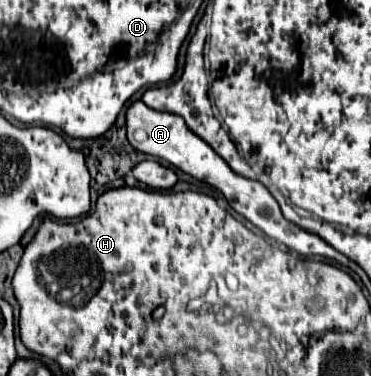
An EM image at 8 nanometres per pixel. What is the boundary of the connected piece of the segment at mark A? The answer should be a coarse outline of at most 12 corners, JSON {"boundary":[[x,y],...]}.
{"boundary":[[127,109],[137,151],[217,187],[273,241],[303,257],[349,259],[287,221],[263,183],[245,179],[181,117]]}

